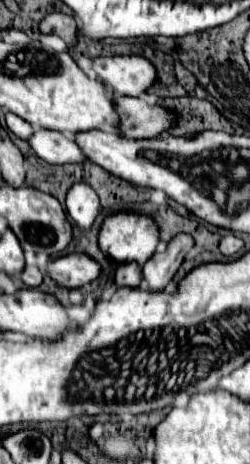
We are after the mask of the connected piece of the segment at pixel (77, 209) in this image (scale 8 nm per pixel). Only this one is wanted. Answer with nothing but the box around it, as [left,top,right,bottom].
[67,183,99,229]

